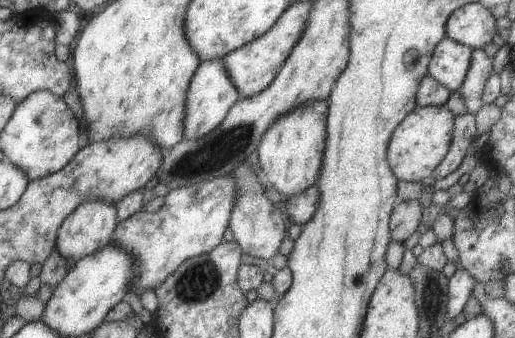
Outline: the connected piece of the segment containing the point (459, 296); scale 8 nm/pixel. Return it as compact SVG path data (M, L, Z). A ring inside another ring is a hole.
M464 269L455 270L452 276L447 279L447 303L446 322L453 319L461 312L472 295L472 287L474 287L476 279L470 277Z

